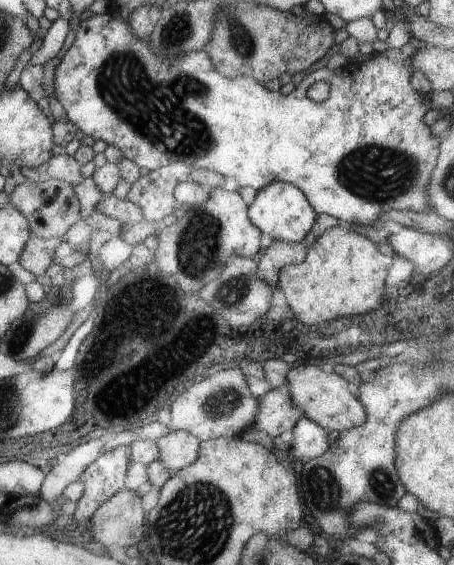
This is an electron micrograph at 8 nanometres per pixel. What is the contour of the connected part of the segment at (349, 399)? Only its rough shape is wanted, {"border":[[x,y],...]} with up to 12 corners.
{"border":[[311,362],[286,381],[305,418],[341,433],[365,423],[348,382]]}

